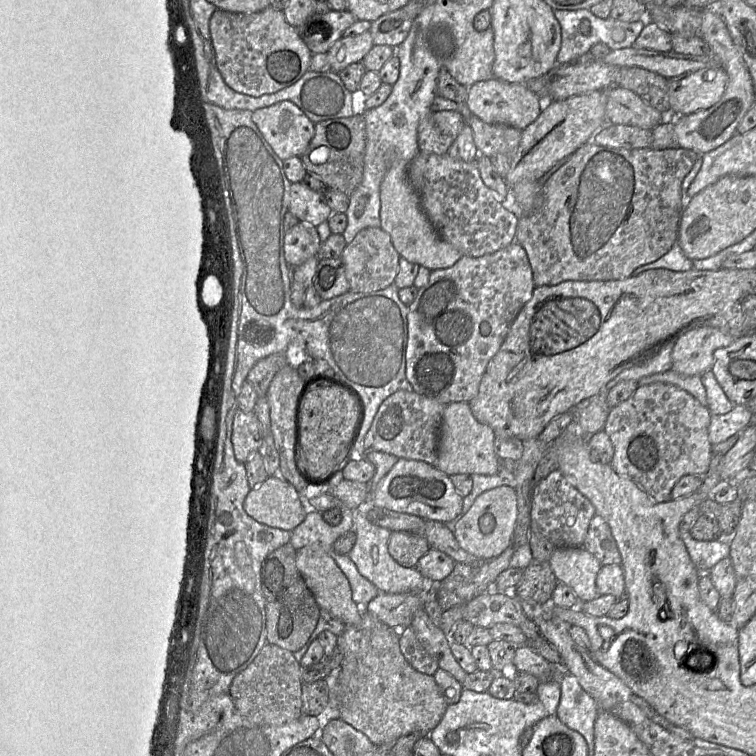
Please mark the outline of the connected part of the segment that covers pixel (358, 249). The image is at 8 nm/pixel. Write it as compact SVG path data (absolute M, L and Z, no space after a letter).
M367 227L360 230L348 243L340 256L350 290L357 293L371 293L383 290L392 283L399 269L399 253L394 248L390 235L381 227Z

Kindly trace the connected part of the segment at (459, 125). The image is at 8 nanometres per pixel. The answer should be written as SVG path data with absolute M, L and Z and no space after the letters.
M432 111L418 128L420 151L447 154L464 125L465 120L458 111Z

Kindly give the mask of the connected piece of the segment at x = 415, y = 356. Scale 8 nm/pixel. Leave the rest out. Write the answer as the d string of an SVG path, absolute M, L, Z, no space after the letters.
M513 242L503 249L481 257L471 257L463 255L454 265L449 268L431 270L428 282L418 289L415 299L408 306L408 341L405 354L405 374L407 381L413 388L413 391L444 405L448 405L453 402L468 403L473 400L478 395L481 380L485 374L490 360L499 351L513 321L515 320L521 309L531 299L534 288L535 285L533 282L532 269L526 251L517 242Z

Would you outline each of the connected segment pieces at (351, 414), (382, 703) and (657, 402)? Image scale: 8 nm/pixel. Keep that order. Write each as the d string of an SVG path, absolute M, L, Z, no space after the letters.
M317 382L311 386L300 405L299 425L302 459L312 478L323 479L336 466L358 416L357 402L346 390L327 382Z
M363 610L361 622L345 625L345 630L338 636L337 647L343 654L339 668L343 696L340 718L366 735L375 745L392 743L410 734L428 736L440 723L448 707L434 676L418 672L404 658L399 647L400 636L397 629Z
M656 382L638 387L626 401L611 409L604 431L614 446L610 463L620 476L634 481L656 502L671 500L671 492L684 475L703 477L712 457L709 441L711 413L687 391Z

